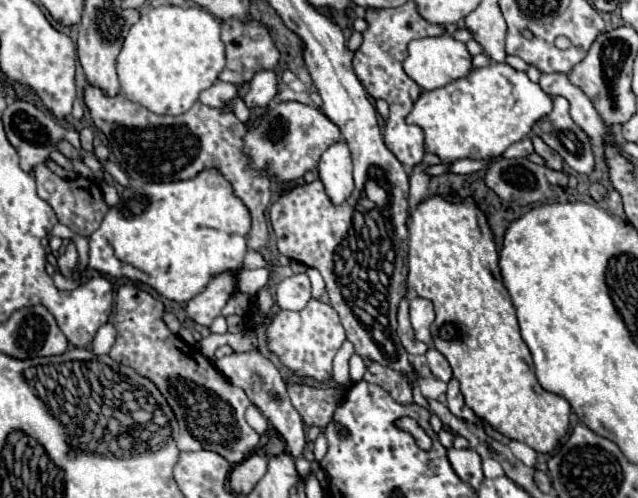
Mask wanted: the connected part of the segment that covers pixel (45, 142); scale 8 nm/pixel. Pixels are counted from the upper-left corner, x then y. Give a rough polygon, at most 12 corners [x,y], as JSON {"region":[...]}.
{"region":[[16,100],[2,112],[6,136],[30,172],[66,138],[82,150],[76,130]]}

